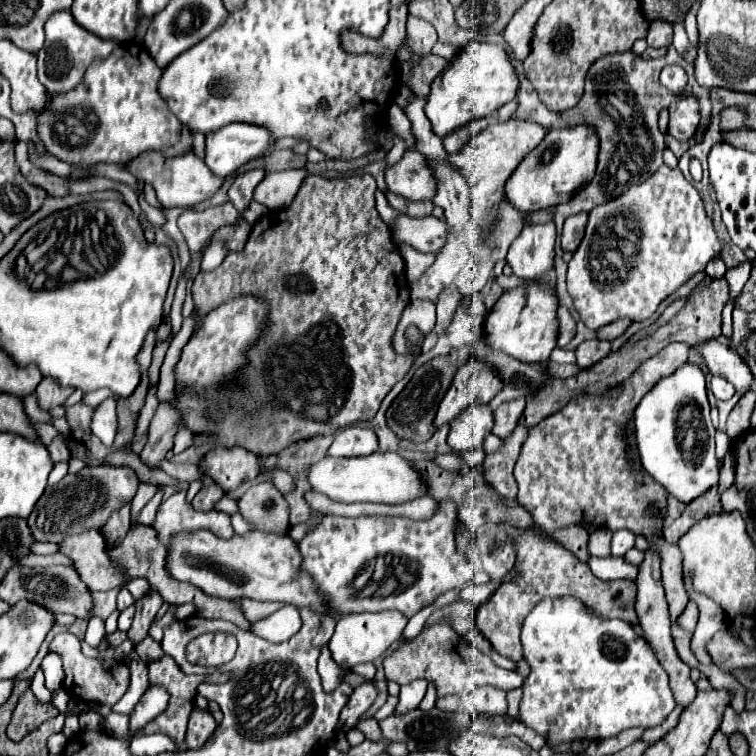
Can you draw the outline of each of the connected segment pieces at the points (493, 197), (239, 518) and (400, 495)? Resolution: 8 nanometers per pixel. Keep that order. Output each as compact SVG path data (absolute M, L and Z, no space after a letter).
M509 119L505 123L491 123L485 131L475 135L459 153L449 155L449 161L455 167L459 167L461 171L471 171L471 217L479 225L485 225L495 217L495 205L503 199L503 183L521 163L521 159L543 141L545 135L547 129L535 121Z
M239 513L231 515L231 521L233 521L233 529L235 529L235 533L237 533L237 535L241 535L241 533L251 533L251 531L255 531L253 523L251 523L251 521L247 521L247 519L245 519L243 515L239 515Z
M371 453L367 457L331 457L325 455L317 463L309 465L307 479L313 491L327 495L331 501L339 503L357 503L357 501L373 501L373 503L403 503L425 495L425 485L419 473L413 469L411 461L403 459L397 453Z

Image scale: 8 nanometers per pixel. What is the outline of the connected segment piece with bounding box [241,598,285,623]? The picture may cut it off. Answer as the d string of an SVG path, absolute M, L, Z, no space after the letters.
M244 598L241 601L241 609L253 623L253 621L257 621L257 619L263 619L263 617L267 617L267 615L271 615L275 609L281 609L281 607L285 607L285 603L275 603L275 601L255 601L255 599L247 599Z

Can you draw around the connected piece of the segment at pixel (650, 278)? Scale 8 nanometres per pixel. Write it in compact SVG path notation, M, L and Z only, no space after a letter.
M661 165L647 181L633 185L617 199L611 199L589 211L585 237L573 253L573 259L569 261L569 295L573 297L573 305L583 323L593 331L611 321L617 321L619 317L643 321L655 313L657 305L669 293L683 285L693 273L703 271L709 259L719 255L719 251L721 241L713 229L711 219L705 213L699 191L683 177L679 167L671 169L667 165Z

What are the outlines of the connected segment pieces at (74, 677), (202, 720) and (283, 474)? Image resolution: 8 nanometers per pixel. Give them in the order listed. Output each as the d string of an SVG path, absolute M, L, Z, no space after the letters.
M59 633L53 641L51 641L51 651L61 653L63 657L63 669L65 669L65 679L63 679L63 687L67 689L67 693L75 693L77 697L85 699L85 701L97 701L97 703L105 703L109 707L113 707L129 689L129 677L131 671L125 663L111 659L111 661L99 661L99 659L89 659L81 653L81 643L73 633Z
M195 705L193 707L193 713L191 713L191 719L189 719L187 739L185 739L187 747L189 749L199 749L207 741L207 737L215 731L215 727L217 727L217 723L215 723L213 715L207 713L207 711L201 711Z
M274 468L263 470L261 474L271 474L273 476L273 483L275 483L275 486L283 495L285 495L285 493L293 491L293 489L295 488L293 478L286 471L281 471L277 468Z

